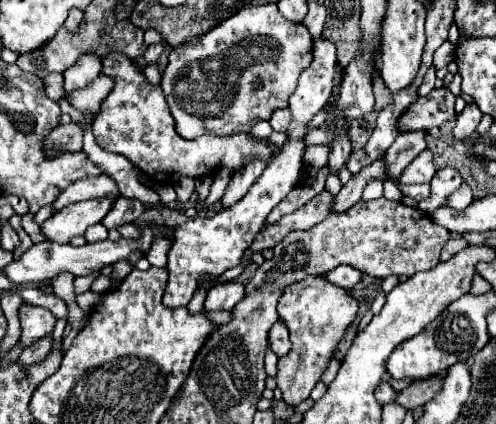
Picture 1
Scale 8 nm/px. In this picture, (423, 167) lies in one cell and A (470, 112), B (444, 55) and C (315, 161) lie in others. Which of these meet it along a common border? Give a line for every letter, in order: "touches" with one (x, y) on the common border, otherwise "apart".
A: apart
B: apart
C: apart

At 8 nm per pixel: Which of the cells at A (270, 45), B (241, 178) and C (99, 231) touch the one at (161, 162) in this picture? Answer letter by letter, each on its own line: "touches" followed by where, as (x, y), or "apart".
A: touches (200, 135)
B: touches (250, 163)
C: apart

